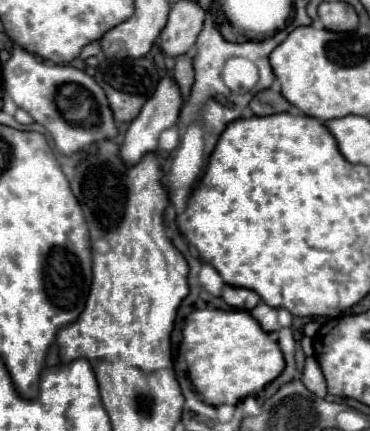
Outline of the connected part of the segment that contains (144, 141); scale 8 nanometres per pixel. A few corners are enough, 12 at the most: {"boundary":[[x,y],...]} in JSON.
{"boundary":[[162,78],[128,126],[120,158],[134,166],[176,124],[182,98]]}

